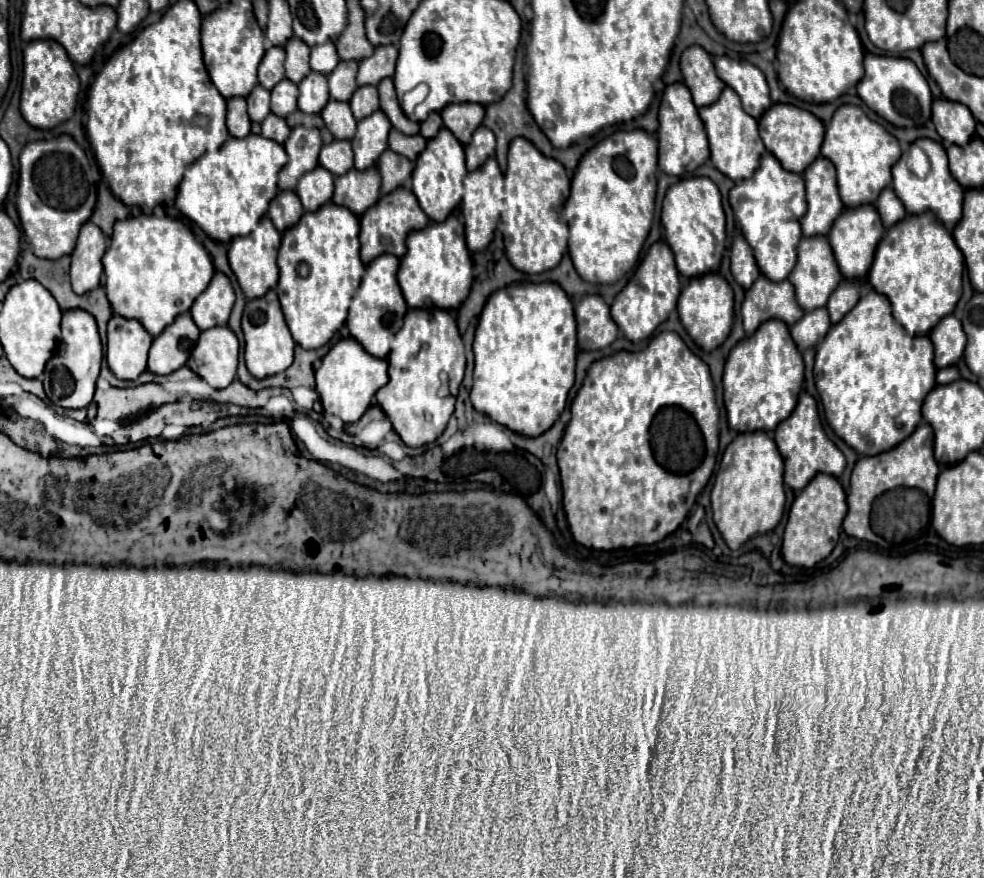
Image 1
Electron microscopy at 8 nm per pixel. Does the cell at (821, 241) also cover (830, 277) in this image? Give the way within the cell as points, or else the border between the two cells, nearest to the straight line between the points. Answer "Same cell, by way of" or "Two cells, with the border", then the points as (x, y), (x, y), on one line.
Same cell, by way of (818, 261), (830, 270)

